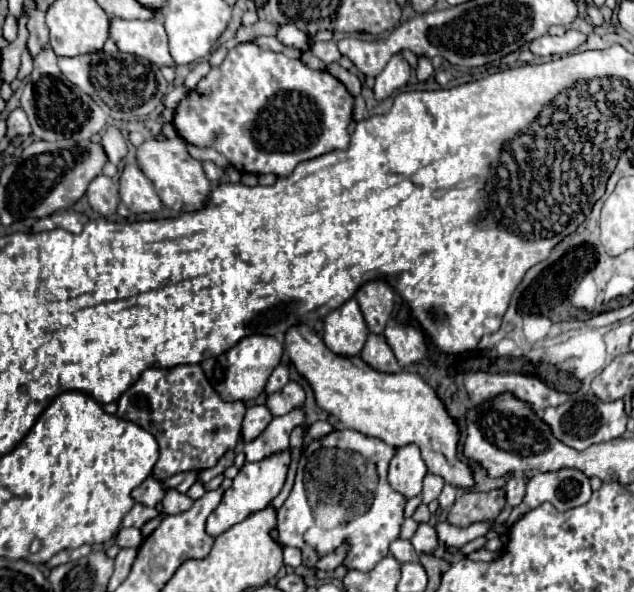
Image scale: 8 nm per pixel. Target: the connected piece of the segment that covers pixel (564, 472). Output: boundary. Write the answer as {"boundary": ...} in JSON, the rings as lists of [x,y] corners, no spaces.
{"boundary":[[[562,468],[558,472],[532,474],[524,500],[512,508],[506,520],[506,534],[502,534],[502,544],[506,544],[508,540],[508,528],[514,526],[526,512],[534,510],[536,506],[550,502],[554,508],[564,512],[586,504],[590,500],[590,494],[590,480],[582,470]]]}

